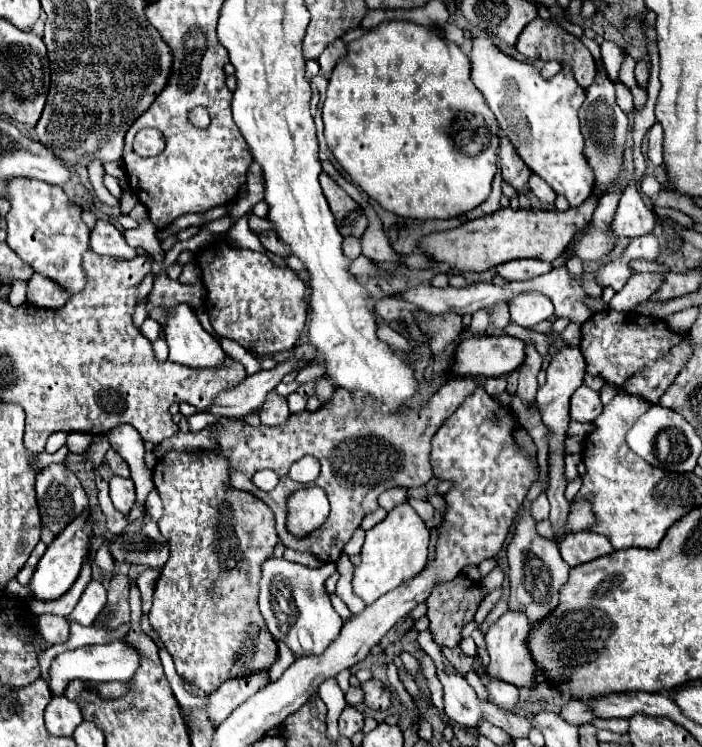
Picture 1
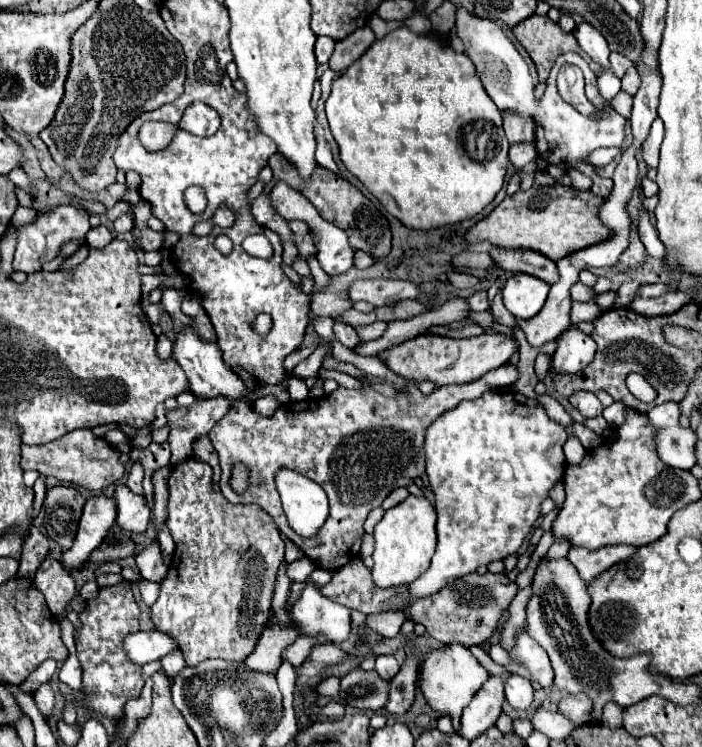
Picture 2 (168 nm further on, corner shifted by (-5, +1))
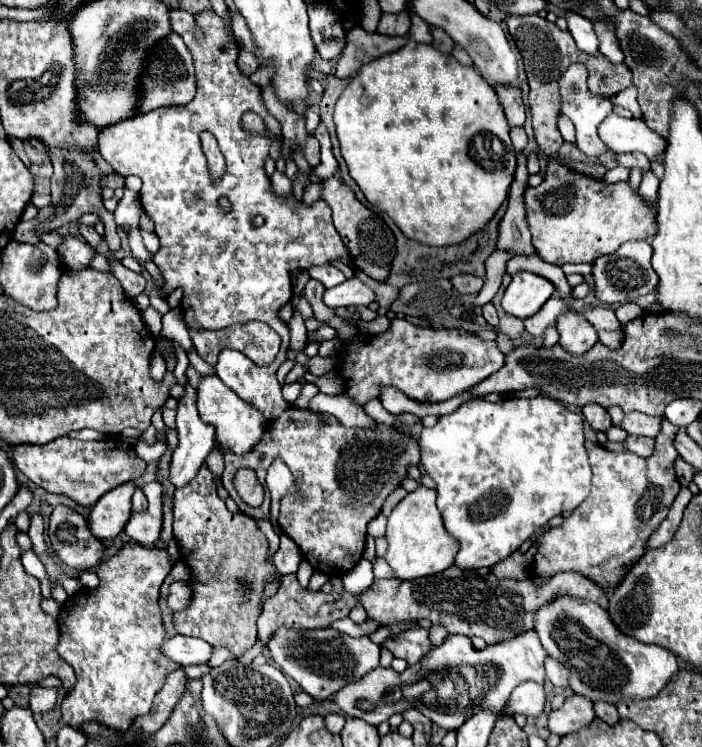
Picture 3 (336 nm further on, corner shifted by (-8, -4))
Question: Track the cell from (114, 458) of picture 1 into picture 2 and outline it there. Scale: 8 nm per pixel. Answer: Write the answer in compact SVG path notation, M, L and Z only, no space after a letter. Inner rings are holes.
M136 461L130 471L128 471L128 477L126 477L126 485L134 491L134 493L140 493L142 495L142 479L144 479L144 467Z

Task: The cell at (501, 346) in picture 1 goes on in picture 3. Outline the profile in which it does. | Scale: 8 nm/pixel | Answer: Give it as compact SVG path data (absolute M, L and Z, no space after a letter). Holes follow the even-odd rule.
M403 318L391 320L391 326L385 332L381 332L381 334L373 336L371 340L359 344L357 350L341 348L341 352L337 356L341 358L339 374L345 380L345 396L349 396L361 408L367 402L371 402L373 398L379 398L383 386L393 386L417 402L429 402L429 404L445 402L445 400L449 400L461 392L477 386L479 382L489 378L493 372L497 372L505 362L505 356L499 352L495 342L485 342L485 340L481 340L475 334L469 334L465 330L419 328L419 326L413 326L411 322L407 322Z

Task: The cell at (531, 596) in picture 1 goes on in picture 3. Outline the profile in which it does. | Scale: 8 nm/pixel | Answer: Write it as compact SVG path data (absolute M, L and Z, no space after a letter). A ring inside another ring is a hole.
M559 596L547 606L539 608L535 632L555 660L563 662L569 672L569 684L575 694L591 698L591 702L605 700L617 704L625 698L653 698L679 670L675 654L661 650L661 646L645 646L613 626L609 614L589 600Z

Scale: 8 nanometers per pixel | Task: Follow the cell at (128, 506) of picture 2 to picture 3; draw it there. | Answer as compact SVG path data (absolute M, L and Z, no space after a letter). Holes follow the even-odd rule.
M149 482L143 488L147 500L149 500L149 508L147 512L141 514L133 514L125 526L125 534L143 544L143 546L153 546L159 542L161 538L161 524L163 524L163 500L161 500L161 484L159 482Z

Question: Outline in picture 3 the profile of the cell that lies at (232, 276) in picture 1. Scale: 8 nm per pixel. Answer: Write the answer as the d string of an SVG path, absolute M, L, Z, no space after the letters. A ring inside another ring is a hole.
M203 12L203 14L197 14L195 18L197 18L199 28L205 32L205 40L199 42L191 32L181 34L181 38L185 40L195 60L197 98L193 98L185 106L165 106L163 110L151 110L149 114L141 114L141 116L123 120L119 124L113 124L101 130L99 152L115 168L117 174L121 176L135 174L143 180L139 198L141 198L143 210L155 224L155 234L161 240L161 246L157 254L153 256L153 262L157 264L163 276L165 296L169 296L175 288L183 288L185 296L181 302L181 310L183 310L183 320L187 328L223 330L237 322L259 320L259 322L269 324L281 336L281 350L269 366L257 366L239 350L229 348L221 352L219 362L217 362L217 376L221 378L221 382L229 386L239 398L243 398L251 406L257 406L261 414L265 414L265 418L273 422L273 418L279 418L289 408L289 404L281 396L281 384L277 382L275 372L287 360L287 350L289 350L289 328L285 322L277 318L277 312L293 296L291 272L309 270L311 266L331 264L333 260L341 260L347 266L353 266L353 264L351 264L351 256L343 240L339 238L331 222L331 210L325 200L317 200L311 206L307 206L303 200L297 200L293 194L289 194L289 198L277 198L277 194L273 194L271 180L264 169L272 140L265 134L245 132L241 126L241 118L245 112L255 112L261 116L267 130L277 136L282 134L281 125L267 112L261 100L261 88L255 86L245 74L239 72L237 62L235 62L239 48L233 42L229 42L229 34L225 30L223 20L215 12ZM199 132L211 132L219 144L219 150L223 152L227 160L227 172L215 184L209 178L207 158L201 152ZM219 198L227 198L231 202L229 212L225 212L219 206ZM257 214L265 216L265 224L261 228L255 228L251 224L251 218Z

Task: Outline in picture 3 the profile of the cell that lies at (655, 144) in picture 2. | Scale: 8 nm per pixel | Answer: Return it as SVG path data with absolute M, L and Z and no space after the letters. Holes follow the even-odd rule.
M609 114L597 132L601 132L601 140L605 146L609 146L611 152L641 152L651 162L655 162L655 156L665 150L667 144L663 136L649 130L641 118L629 120L617 114Z

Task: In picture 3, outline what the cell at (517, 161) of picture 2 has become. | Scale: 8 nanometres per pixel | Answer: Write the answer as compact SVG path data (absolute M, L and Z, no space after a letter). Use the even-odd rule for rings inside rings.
M519 126L519 128L511 128L511 140L513 140L517 152L523 150L523 148L527 148L527 134L525 134L523 126Z

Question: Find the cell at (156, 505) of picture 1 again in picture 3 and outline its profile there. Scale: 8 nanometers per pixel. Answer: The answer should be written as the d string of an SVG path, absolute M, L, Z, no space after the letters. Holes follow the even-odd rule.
M128 542L119 548L117 554L101 560L95 566L95 574L99 576L97 588L85 588L67 598L59 612L59 646L57 654L69 662L75 670L77 684L71 694L61 702L63 720L77 728L81 722L97 720L115 730L127 730L135 718L149 714L153 706L155 694L165 684L169 672L179 666L161 654L161 642L169 636L163 626L163 614L159 608L159 590L165 576L171 572L171 562L167 558L165 548L148 549L136 542Z

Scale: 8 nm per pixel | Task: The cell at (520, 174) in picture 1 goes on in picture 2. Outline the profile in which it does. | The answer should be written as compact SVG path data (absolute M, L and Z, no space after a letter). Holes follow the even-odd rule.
M504 113L504 131L506 131L510 145L534 143L534 123L524 117Z

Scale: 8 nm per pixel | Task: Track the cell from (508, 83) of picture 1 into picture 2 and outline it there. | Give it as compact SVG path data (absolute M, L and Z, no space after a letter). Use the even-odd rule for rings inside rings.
M458 9L456 13L456 31L458 37L464 41L466 55L472 59L476 73L488 93L488 97L494 101L494 105L500 111L510 111L522 117L530 117L536 125L536 151L538 157L542 157L548 165L562 165L562 163L588 163L588 155L594 149L600 147L622 147L622 141L626 137L626 123L622 115L618 115L614 109L608 113L602 113L596 121L592 117L580 115L570 103L566 103L556 87L556 75L558 69L564 63L572 63L582 69L584 79L586 79L586 97L590 101L602 101L598 87L596 87L596 75L590 71L588 63L578 55L578 53L564 53L556 59L550 77L548 77L548 89L544 91L542 99L536 99L534 87L536 81L532 79L530 67L514 47L514 43L504 35L502 27L496 25L490 19L480 19L470 15L466 9Z

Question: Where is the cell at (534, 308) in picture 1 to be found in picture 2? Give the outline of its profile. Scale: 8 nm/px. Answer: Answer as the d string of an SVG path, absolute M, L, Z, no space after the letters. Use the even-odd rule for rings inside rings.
M516 273L502 289L504 305L516 319L532 319L544 307L548 289L548 283L524 273Z

